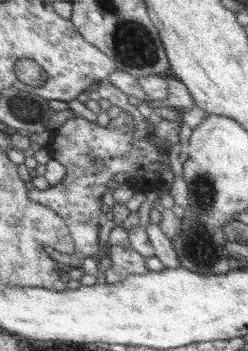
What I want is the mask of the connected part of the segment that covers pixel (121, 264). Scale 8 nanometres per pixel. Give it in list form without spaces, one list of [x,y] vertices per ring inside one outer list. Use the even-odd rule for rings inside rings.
[[[111,246],[108,256],[112,260],[112,266],[105,271],[107,283],[114,284],[129,274],[144,274],[148,271],[145,258],[131,247]]]

